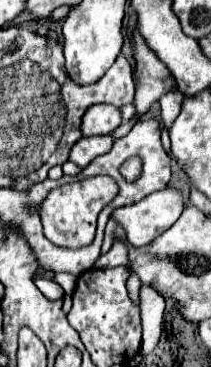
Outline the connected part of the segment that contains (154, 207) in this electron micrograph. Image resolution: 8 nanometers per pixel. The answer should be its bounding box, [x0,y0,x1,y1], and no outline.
[113,186,185,247]

